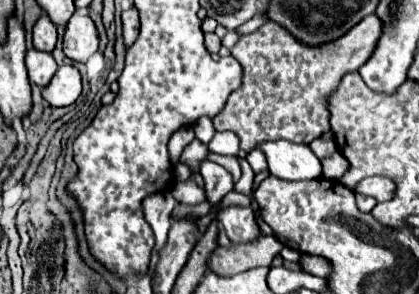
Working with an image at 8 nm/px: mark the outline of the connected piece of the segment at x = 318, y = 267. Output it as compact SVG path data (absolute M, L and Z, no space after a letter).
M301 254L299 262L302 264L302 269L312 275L330 276L332 274L332 264L322 256Z

